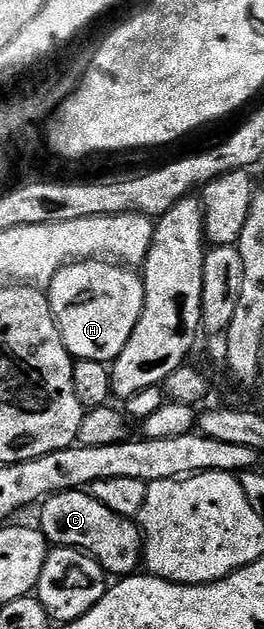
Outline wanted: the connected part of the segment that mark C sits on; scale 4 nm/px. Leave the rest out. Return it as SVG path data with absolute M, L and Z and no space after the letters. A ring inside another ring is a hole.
M90 491L59 492L48 496L38 509L37 527L48 545L60 548L77 548L92 556L111 578L130 576L140 567L143 558L143 540L134 519L113 514L109 506L101 506Z

